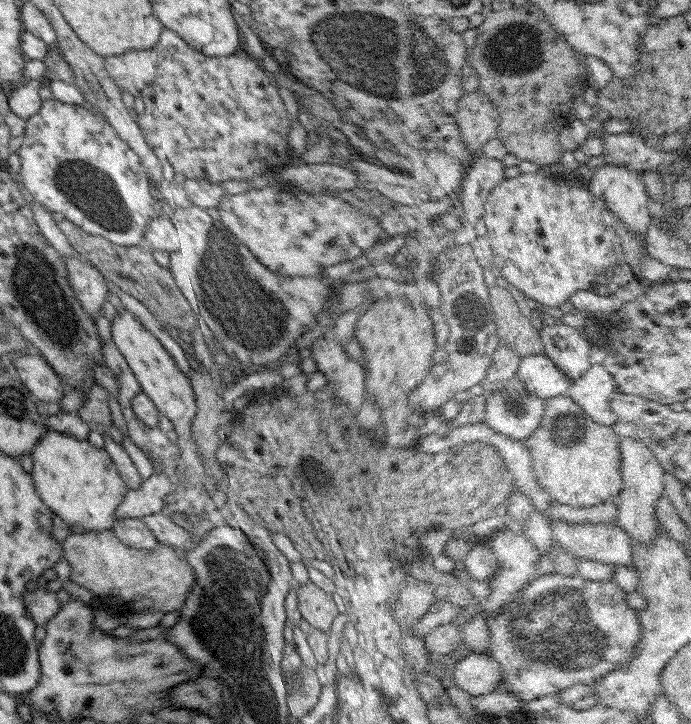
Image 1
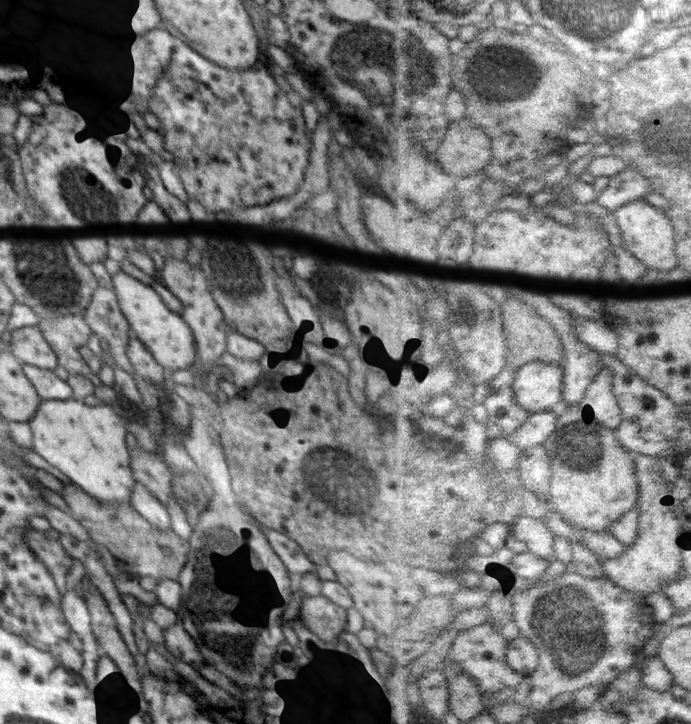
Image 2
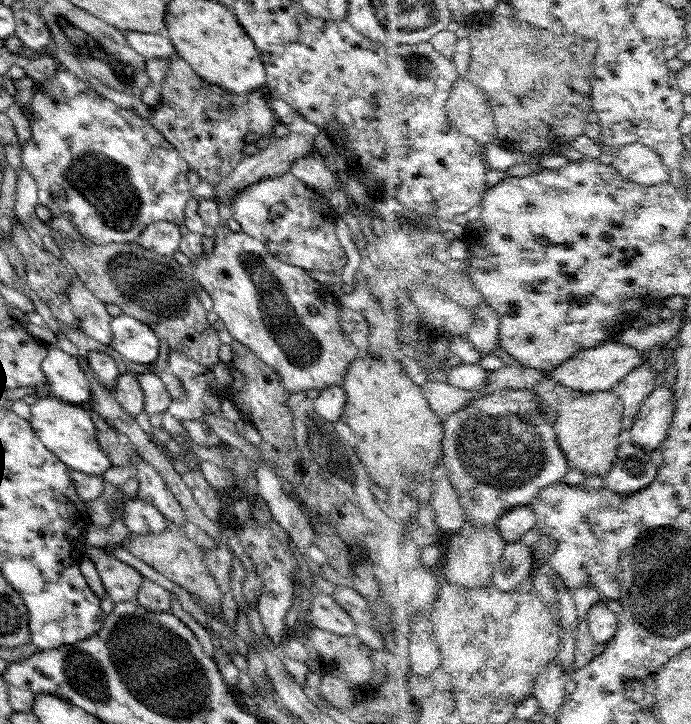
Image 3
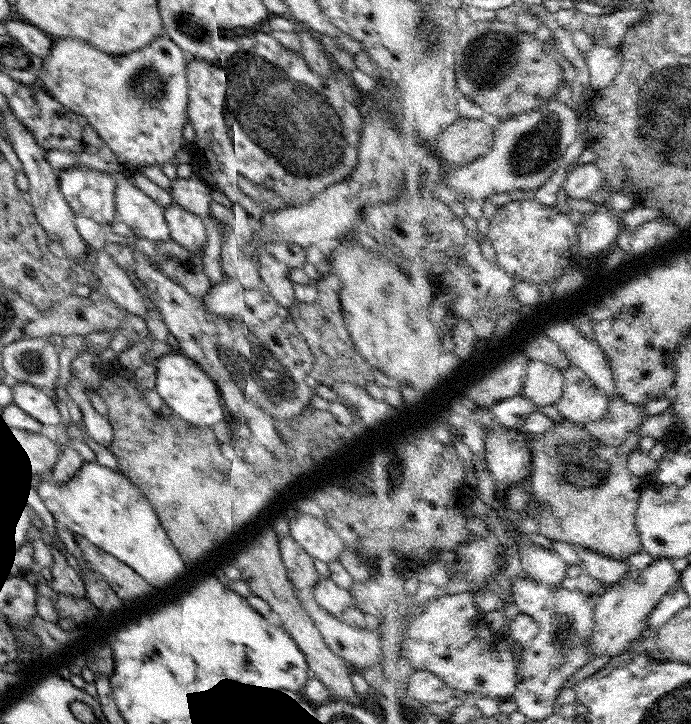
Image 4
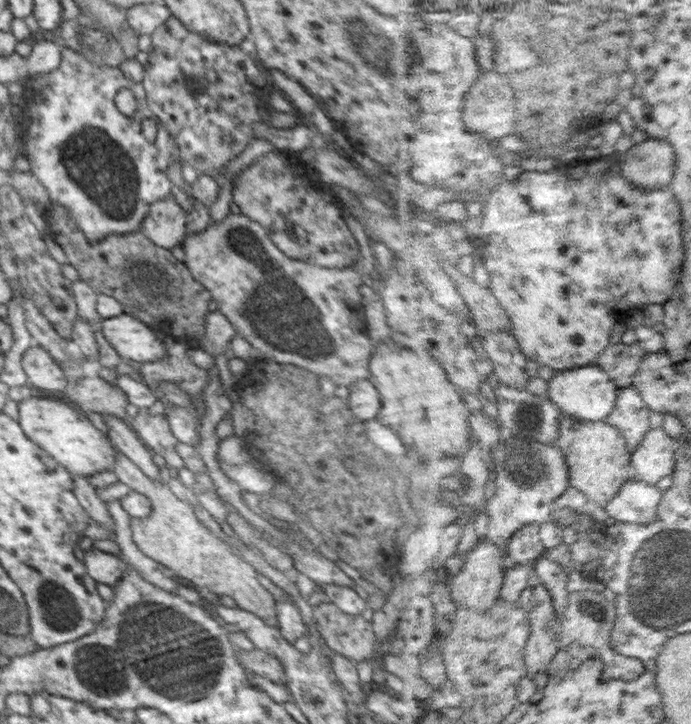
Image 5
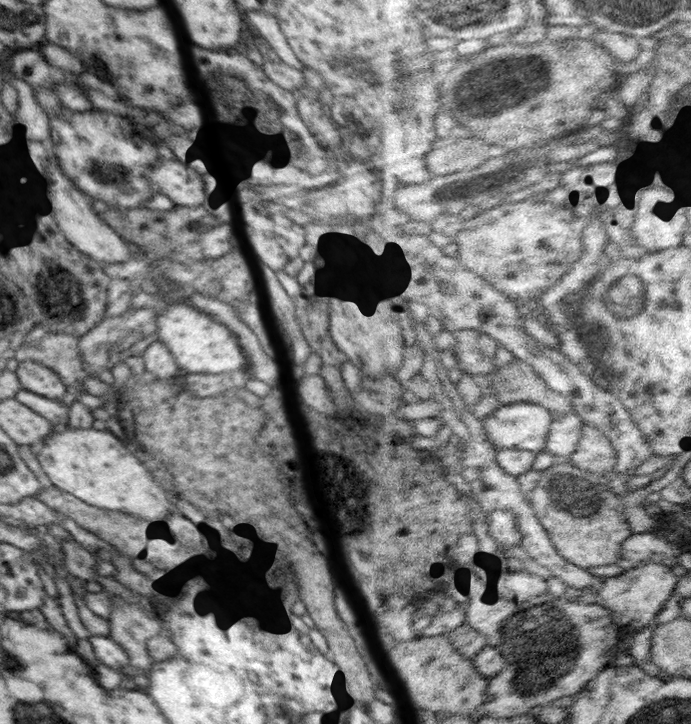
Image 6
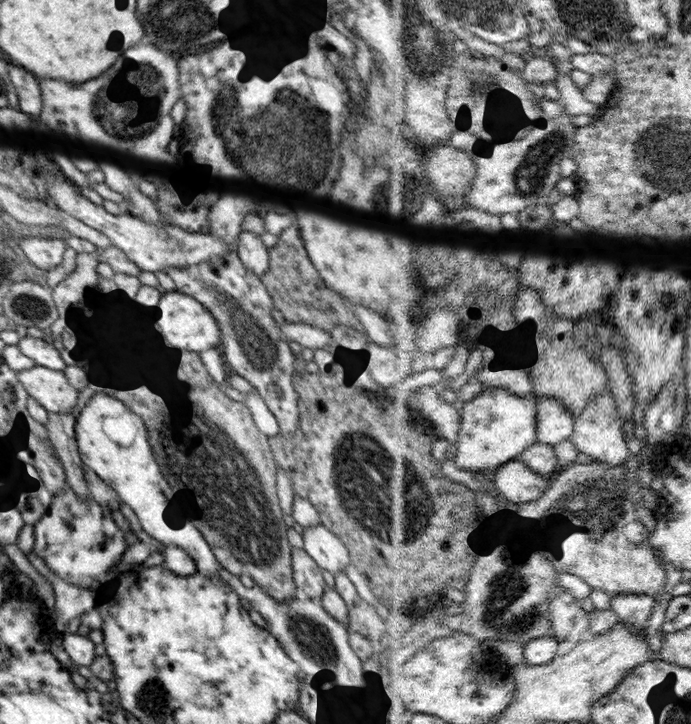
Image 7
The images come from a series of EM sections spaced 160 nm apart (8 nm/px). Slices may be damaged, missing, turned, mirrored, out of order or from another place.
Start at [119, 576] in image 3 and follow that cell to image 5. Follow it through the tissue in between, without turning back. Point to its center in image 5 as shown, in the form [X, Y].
[108, 568]

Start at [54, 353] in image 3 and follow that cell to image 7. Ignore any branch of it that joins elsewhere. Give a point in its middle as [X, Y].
[46, 355]

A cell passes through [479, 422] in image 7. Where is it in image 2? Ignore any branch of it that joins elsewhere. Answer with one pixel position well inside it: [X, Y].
[541, 387]

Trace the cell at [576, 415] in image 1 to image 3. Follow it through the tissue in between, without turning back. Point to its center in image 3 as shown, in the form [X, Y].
[590, 425]

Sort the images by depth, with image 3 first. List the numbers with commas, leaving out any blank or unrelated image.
3, 5, 1, 2, 6, 4, 7

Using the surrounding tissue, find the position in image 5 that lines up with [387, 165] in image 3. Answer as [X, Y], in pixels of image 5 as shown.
[398, 153]

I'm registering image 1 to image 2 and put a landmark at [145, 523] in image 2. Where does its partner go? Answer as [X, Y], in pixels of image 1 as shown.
[134, 559]

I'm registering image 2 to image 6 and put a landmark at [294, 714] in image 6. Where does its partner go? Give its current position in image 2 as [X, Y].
[263, 722]

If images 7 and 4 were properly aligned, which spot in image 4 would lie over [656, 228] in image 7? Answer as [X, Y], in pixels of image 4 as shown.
[676, 205]

